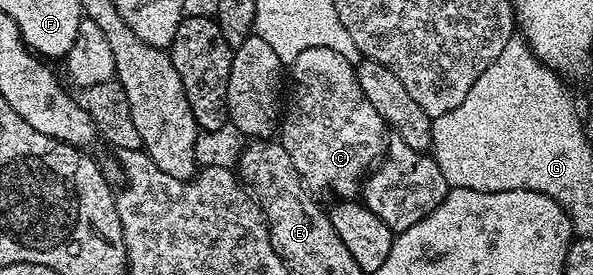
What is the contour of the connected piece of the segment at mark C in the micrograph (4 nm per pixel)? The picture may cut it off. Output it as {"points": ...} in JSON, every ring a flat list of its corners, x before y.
{"points":[[318,47,310,48,306,52,301,52,300,56,288,66,288,90,290,86,290,99,285,99,284,113,280,118,280,141,283,148,288,152,288,156,292,160,292,164,296,168,296,172,300,172,302,182,306,189,315,195,335,194,335,199,357,199,359,197,364,179,374,169,376,163,386,152,386,144,388,141,388,127,386,121,380,116,380,112,376,112,376,108,372,108,368,96,364,96,364,92,358,83,358,72,355,63,350,62,338,52,334,52,330,48]]}

